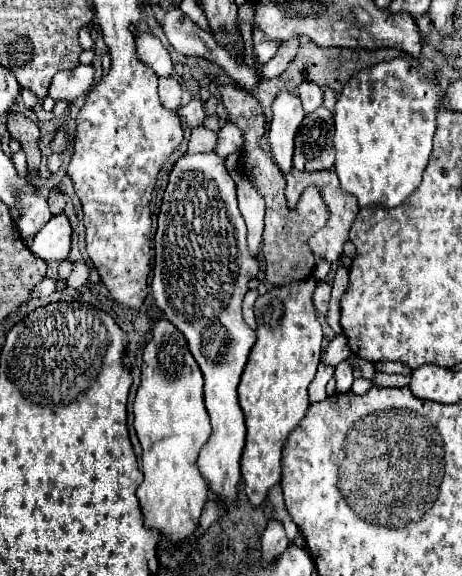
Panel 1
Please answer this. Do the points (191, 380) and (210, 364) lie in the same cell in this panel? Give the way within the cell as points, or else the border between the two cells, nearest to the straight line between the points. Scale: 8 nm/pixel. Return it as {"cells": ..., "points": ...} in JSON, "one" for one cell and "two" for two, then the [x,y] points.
{"cells":"two","points":[[173,325],[185,336],[189,351],[193,354],[195,361],[197,361],[201,368],[201,373],[204,377],[204,404],[210,417],[212,431]]}

